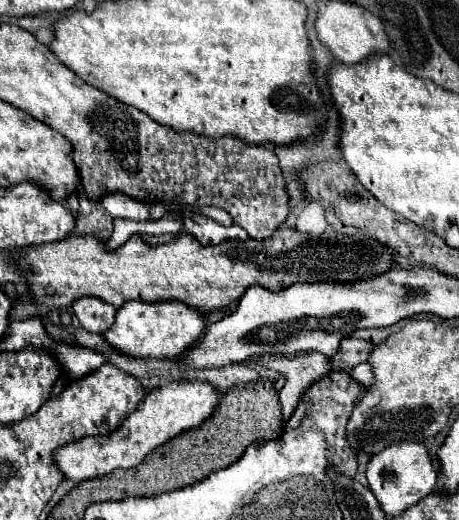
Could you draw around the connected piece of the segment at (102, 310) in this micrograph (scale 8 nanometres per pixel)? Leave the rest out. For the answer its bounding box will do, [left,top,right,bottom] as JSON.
[73,297,117,335]

